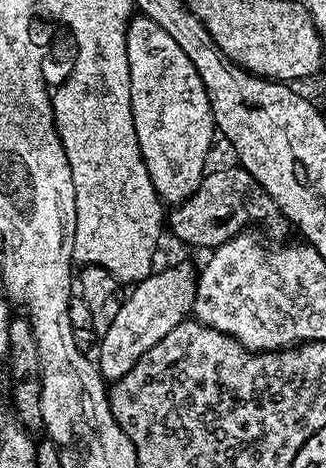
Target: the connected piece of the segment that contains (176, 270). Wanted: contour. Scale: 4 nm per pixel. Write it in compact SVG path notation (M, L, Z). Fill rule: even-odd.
M183 261L168 269L152 272L150 277L138 282L135 289L120 304L117 319L109 326L109 331L100 336L99 357L95 362L100 376L109 383L123 378L137 363L137 359L149 347L162 339L173 327L180 325L192 312L195 303L195 288L199 283L196 266Z

